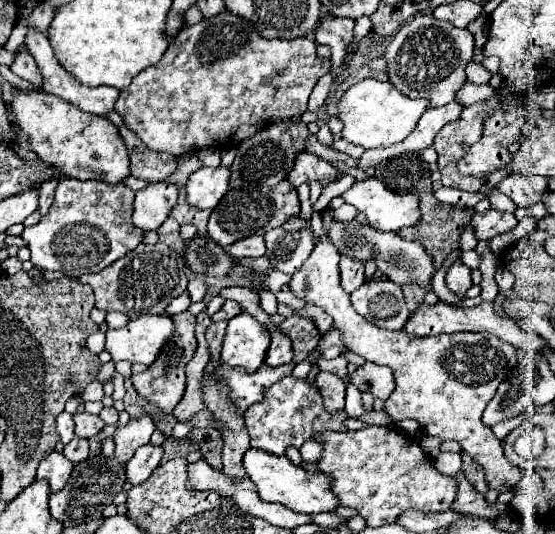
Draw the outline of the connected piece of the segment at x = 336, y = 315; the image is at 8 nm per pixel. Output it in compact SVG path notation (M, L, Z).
M329 237L319 239L309 259L291 277L289 289L297 299L315 303L333 317L333 327L341 333L341 341L349 351L371 363L393 369L397 387L385 401L387 415L393 421L415 419L427 435L439 437L441 441L455 439L461 449L481 465L489 489L503 493L517 487L525 471L505 459L501 441L481 421L483 409L493 399L499 383L505 379L507 371L515 367L515 349L511 345L499 337L491 337L491 333L413 337L405 331L387 331L371 325L353 309L349 295L341 287L339 253Z

